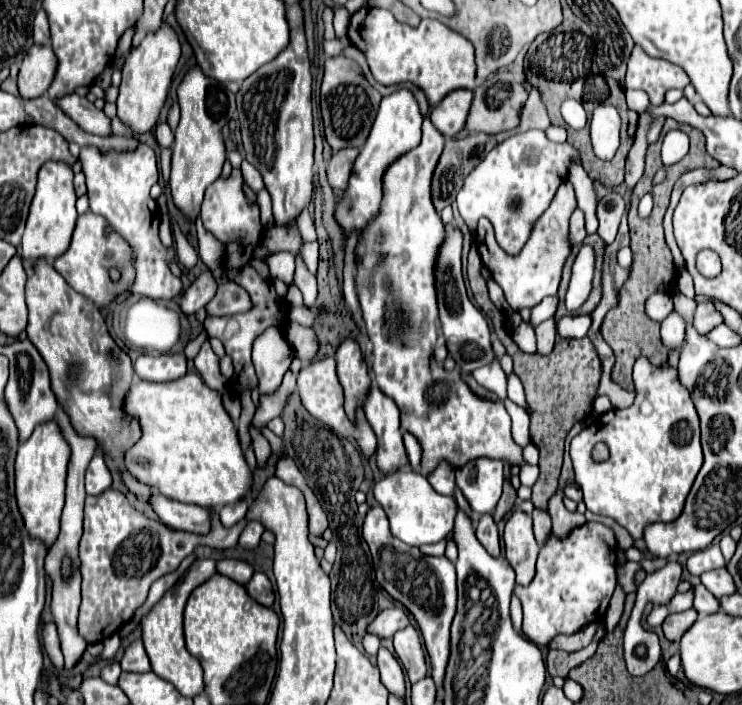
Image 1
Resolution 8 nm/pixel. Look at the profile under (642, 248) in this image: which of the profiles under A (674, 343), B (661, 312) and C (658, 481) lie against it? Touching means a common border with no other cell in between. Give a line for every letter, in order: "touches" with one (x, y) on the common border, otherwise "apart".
A: touches (661, 338)
B: touches (647, 300)
C: touches (649, 361)

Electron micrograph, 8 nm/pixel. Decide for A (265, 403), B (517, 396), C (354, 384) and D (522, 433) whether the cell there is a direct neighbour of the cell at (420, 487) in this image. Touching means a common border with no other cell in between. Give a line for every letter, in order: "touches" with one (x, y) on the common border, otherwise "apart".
A: apart
B: apart
C: apart
D: apart

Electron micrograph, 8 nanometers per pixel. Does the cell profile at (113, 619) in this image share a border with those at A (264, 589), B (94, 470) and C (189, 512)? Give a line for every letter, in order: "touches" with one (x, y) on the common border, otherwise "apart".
A: apart
B: touches (100, 493)
C: touches (191, 532)

